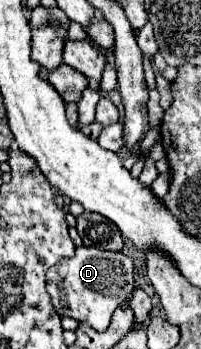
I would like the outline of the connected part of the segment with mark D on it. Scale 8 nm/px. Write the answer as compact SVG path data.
M80 246L70 260L62 260L62 264L48 268L46 290L52 296L58 314L86 322L94 330L104 332L114 310L126 304L134 294L134 262L122 252L104 252Z

